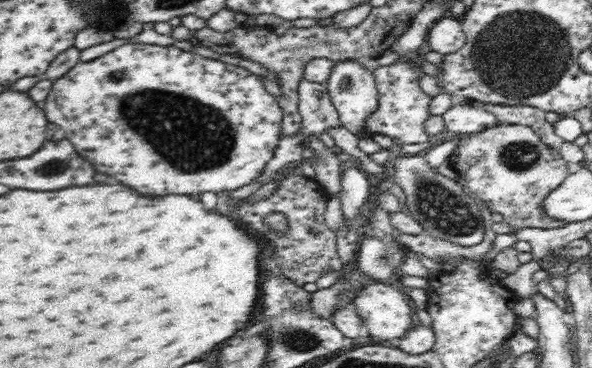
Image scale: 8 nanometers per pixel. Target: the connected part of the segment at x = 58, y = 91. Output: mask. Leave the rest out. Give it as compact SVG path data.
M125 43L89 62L79 61L63 78L53 84L53 90L45 102L45 112L49 122L59 124L65 132L65 138L75 146L75 150L87 158L99 174L113 176L119 184L125 184L141 194L147 196L167 196L167 194L203 194L203 192L229 192L243 188L255 182L265 170L265 166L275 156L279 140L283 138L283 109L277 97L269 93L260 76L235 65L226 64L220 60L197 55L174 45L159 45L149 43Z

